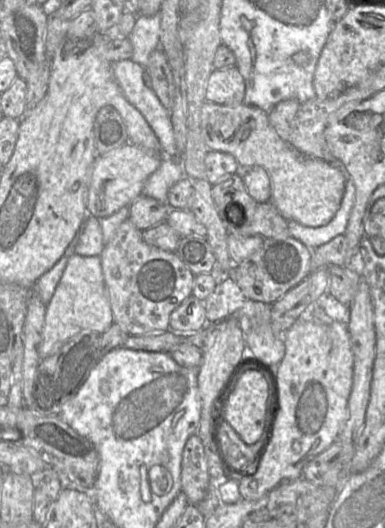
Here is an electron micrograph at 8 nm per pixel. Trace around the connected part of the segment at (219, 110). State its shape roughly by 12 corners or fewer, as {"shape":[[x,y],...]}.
{"shape":[[205,101],[210,151],[261,166],[287,221],[328,224],[347,179],[299,153],[264,110]]}

